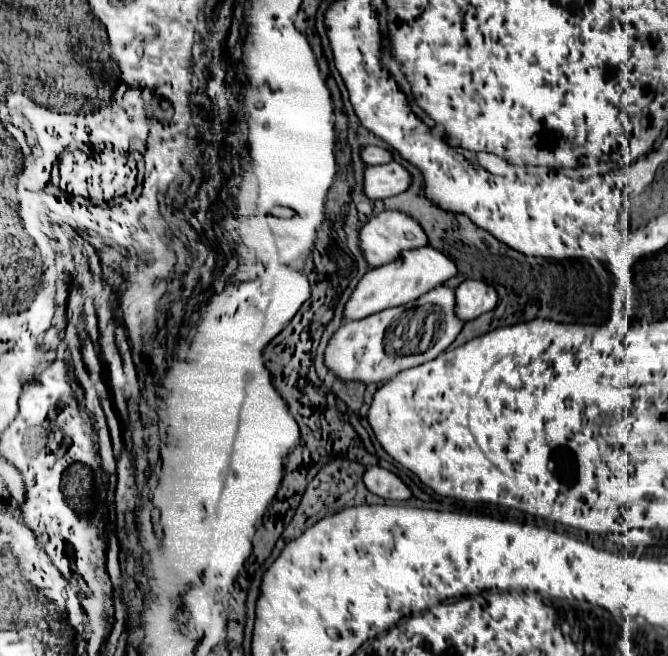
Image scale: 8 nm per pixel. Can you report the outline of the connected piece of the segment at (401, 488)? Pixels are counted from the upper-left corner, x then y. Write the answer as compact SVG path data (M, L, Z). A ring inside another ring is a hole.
M379 466L367 468L363 474L363 482L369 492L373 492L381 498L389 498L389 500L411 498L411 490L393 472L389 472L385 468L379 468Z

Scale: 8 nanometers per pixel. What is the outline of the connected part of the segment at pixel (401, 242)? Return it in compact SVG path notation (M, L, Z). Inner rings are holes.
M381 212L359 230L359 250L369 268L397 260L403 250L421 248L427 236L421 226L403 212Z

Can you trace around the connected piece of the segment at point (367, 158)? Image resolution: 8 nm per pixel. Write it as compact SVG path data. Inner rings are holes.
M363 146L359 156L365 164L387 164L391 160L391 152L379 146Z

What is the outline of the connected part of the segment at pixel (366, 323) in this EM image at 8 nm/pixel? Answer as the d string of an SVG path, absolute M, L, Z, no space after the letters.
M447 286L423 294L407 306L387 308L363 320L345 322L325 348L325 366L343 382L387 382L399 372L437 358L461 332L463 322L455 316L455 294Z

